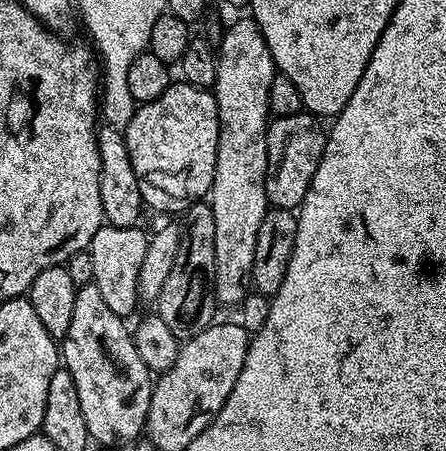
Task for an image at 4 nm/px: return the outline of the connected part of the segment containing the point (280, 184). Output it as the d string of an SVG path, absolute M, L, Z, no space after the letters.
M309 112L274 118L267 126L268 172L266 173L266 200L271 207L294 210L302 205L304 196L310 190L312 176L316 176L316 168L322 159L322 153L326 147L326 136L327 131L324 129L323 123Z

